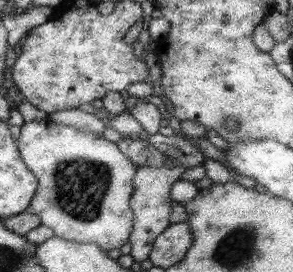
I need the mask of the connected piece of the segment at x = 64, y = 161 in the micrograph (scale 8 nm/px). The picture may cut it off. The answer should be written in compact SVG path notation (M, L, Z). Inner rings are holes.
M36 119L19 127L17 149L24 165L36 178L37 187L26 211L39 218L39 223L49 227L53 235L78 243L96 244L105 252L118 249L128 241L133 214L130 209L132 176L136 167L122 155L116 144L106 140L101 133L88 129L76 129L50 119Z

